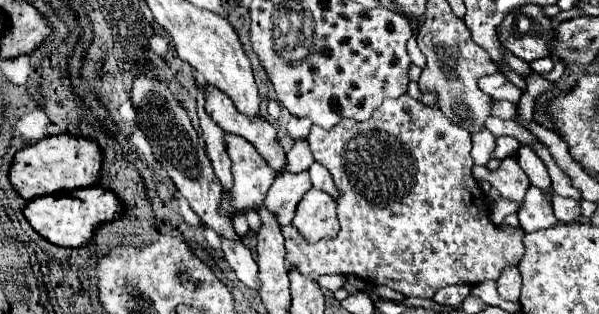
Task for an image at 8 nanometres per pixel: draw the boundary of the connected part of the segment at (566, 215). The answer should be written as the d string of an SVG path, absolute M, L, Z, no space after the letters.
M554 196L552 198L552 208L554 208L554 216L560 222L574 222L580 216L580 202L572 200L572 198Z

